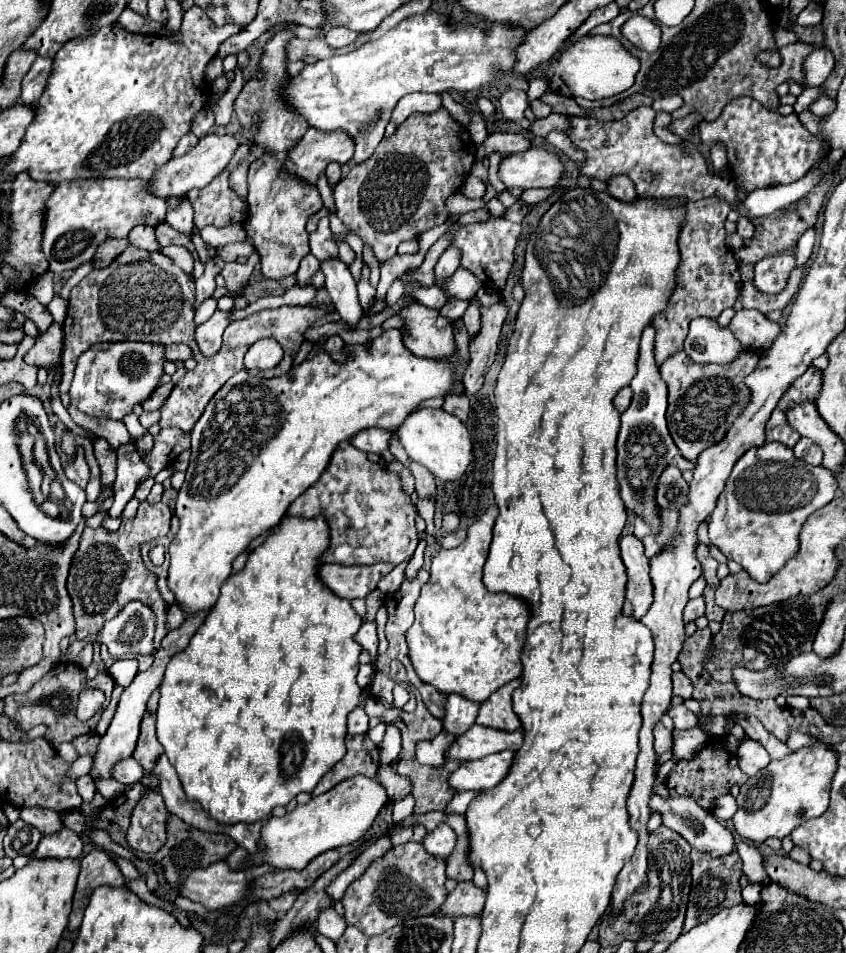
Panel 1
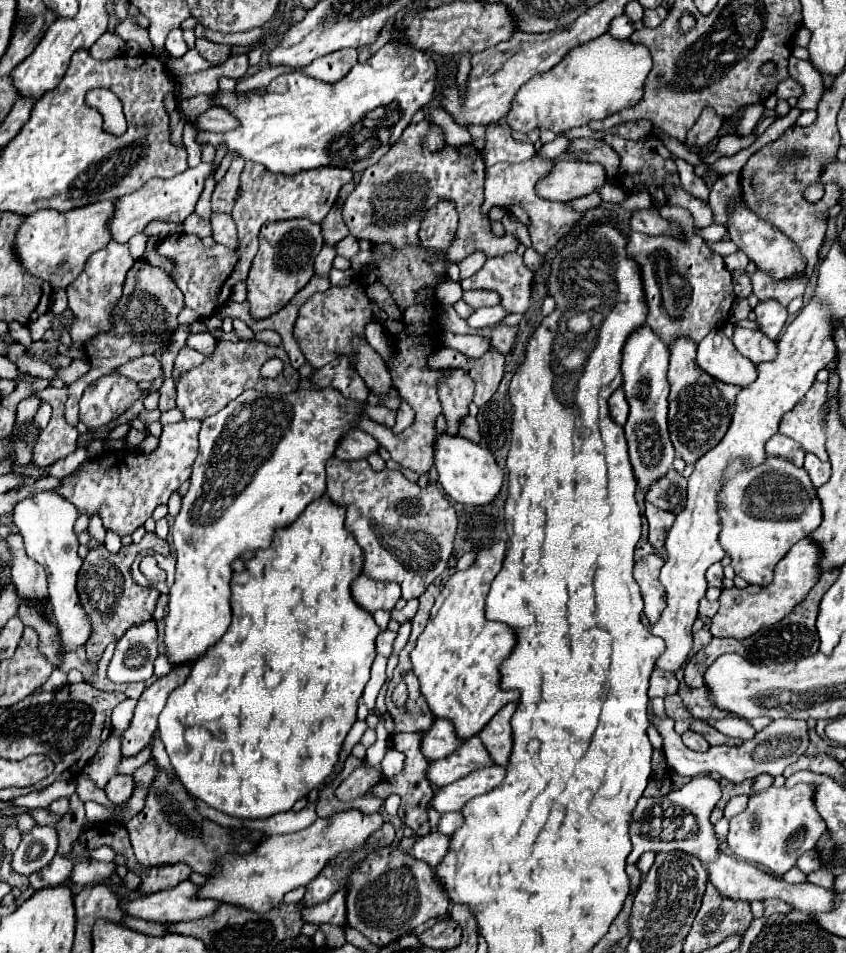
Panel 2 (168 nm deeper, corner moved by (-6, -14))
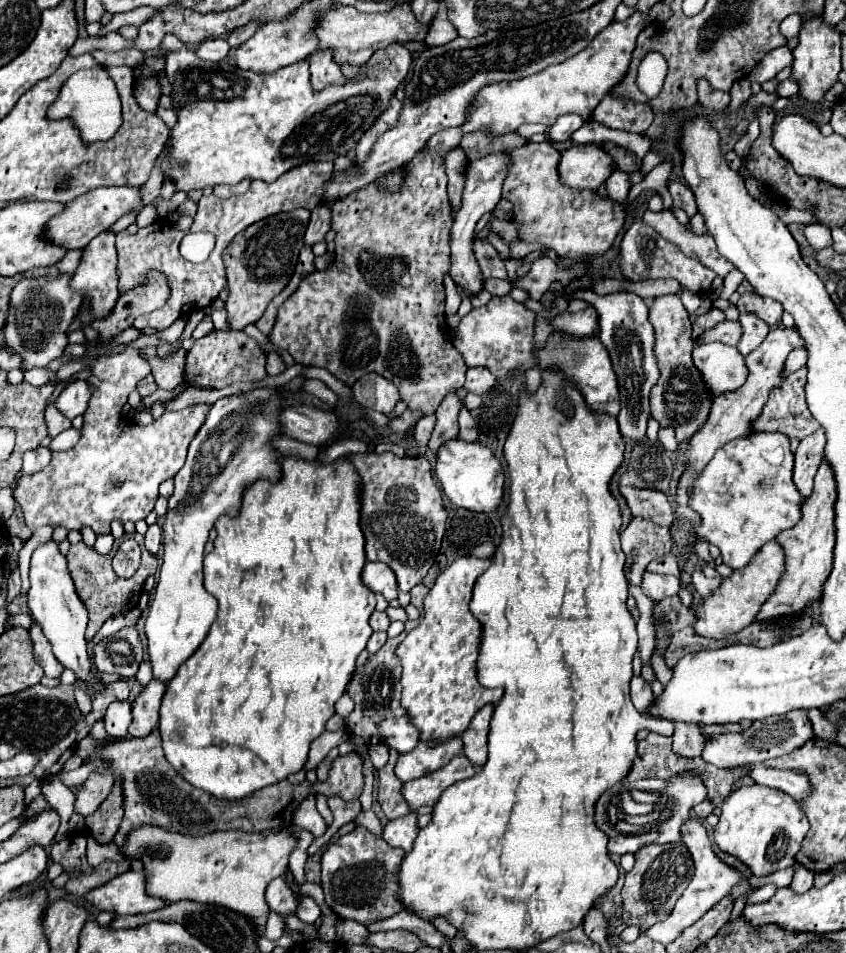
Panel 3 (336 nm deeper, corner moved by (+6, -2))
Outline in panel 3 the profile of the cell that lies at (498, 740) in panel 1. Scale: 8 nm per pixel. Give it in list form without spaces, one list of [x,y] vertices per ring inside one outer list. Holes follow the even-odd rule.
[[[452,739],[450,743],[442,743],[442,747],[426,747],[426,743],[418,743],[412,751],[398,757],[394,773],[402,781],[412,781],[440,769],[460,751],[462,739]]]

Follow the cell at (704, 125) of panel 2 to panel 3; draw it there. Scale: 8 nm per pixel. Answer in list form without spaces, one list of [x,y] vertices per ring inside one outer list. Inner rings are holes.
[[[698,79],[698,103],[706,109],[726,109],[730,103],[730,93],[728,91],[718,91],[710,87],[706,79]]]

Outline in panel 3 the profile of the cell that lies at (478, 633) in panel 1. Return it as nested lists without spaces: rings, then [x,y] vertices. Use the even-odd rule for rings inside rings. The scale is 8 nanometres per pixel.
[[[470,555],[458,557],[440,573],[424,599],[424,619],[396,649],[404,669],[402,707],[424,743],[444,743],[450,737],[462,735],[484,705],[496,705],[502,699],[502,689],[480,687],[476,679],[474,663],[480,651],[480,623],[468,609],[474,581],[488,567],[490,559]]]

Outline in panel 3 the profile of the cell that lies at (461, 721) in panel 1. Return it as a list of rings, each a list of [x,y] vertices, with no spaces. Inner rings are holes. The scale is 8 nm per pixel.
[[[406,715],[398,719],[384,719],[378,725],[378,737],[380,737],[380,743],[384,743],[386,747],[398,753],[408,753],[420,741],[418,731],[410,727],[410,721],[406,719]]]

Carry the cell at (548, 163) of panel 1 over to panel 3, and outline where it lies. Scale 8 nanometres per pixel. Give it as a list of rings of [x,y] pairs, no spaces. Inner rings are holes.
[[[572,145],[562,153],[558,169],[562,183],[576,189],[598,189],[616,165],[600,145]]]

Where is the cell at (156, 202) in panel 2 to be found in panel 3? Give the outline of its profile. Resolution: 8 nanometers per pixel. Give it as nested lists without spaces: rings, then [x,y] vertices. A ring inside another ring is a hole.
[[[98,187],[98,189],[86,191],[78,199],[68,201],[66,207],[46,223],[46,227],[42,229],[42,235],[48,243],[64,247],[66,251],[82,249],[84,245],[90,243],[90,239],[106,231],[122,215],[140,207],[142,207],[142,201],[140,201],[138,187]]]

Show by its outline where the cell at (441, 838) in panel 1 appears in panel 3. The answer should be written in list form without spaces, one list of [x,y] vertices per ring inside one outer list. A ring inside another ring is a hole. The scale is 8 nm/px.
[[[410,811],[404,817],[388,821],[388,825],[384,827],[382,839],[386,839],[386,843],[390,843],[392,847],[400,847],[408,853],[410,847],[414,845],[414,839],[416,839],[418,831],[420,829],[416,827],[416,813]]]

